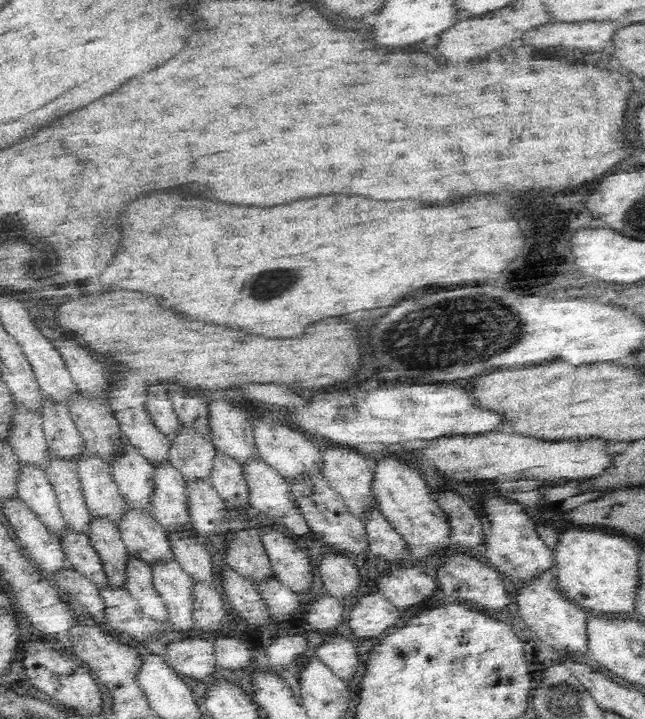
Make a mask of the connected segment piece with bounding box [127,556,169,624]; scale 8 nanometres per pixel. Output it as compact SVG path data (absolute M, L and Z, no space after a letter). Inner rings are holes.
M129 556L127 591L152 620L169 622L169 610L154 584L153 568Z

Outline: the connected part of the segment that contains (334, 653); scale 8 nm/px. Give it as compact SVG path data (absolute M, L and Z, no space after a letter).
M340 635L320 641L322 646L317 648L317 657L336 678L354 684L358 678L358 666L362 663L358 643Z

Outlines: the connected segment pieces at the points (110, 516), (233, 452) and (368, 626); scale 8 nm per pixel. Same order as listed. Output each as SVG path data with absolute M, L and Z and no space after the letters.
M88 454L77 467L90 516L110 521L119 528L119 522L129 511L129 506L116 485L110 466Z
M212 401L210 406L213 444L240 465L260 458L255 443L253 421L240 408L226 401Z
M380 591L360 597L351 611L349 626L354 637L376 640L378 645L398 630L403 615Z

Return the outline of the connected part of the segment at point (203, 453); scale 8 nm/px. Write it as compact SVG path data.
M183 424L180 430L181 433L171 442L171 464L183 474L187 483L210 482L216 453L214 445Z

